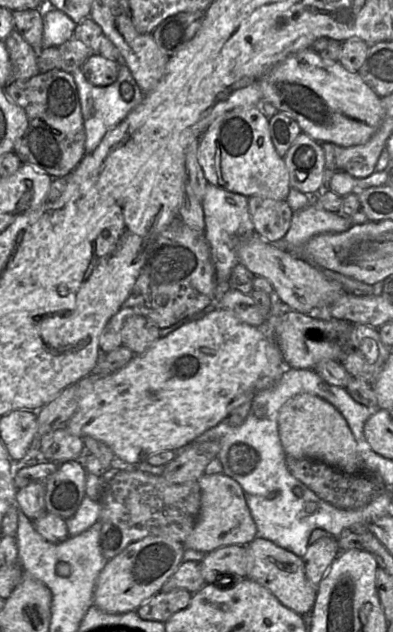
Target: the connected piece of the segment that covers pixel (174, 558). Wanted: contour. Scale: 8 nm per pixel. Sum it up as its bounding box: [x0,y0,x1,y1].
[93,536,184,614]

